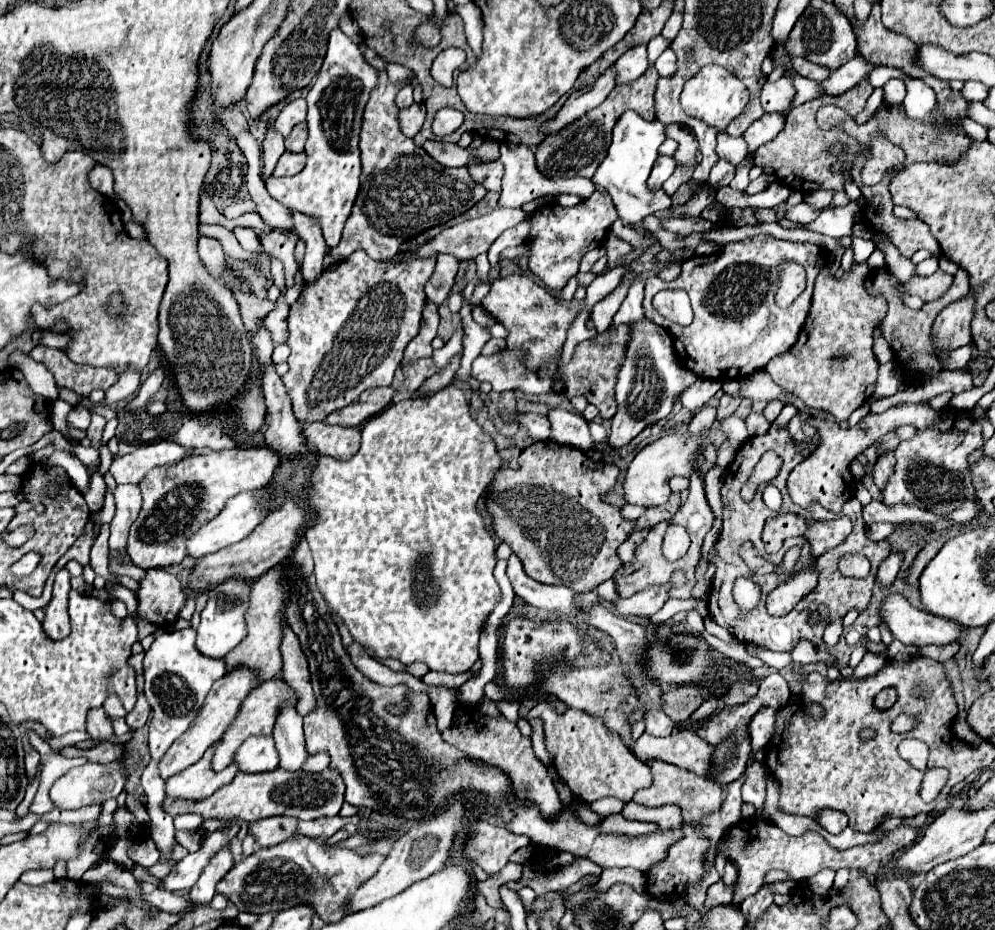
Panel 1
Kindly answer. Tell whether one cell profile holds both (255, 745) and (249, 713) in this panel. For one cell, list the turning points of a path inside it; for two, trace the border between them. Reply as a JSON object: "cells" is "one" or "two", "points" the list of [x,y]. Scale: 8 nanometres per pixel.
{"cells":"two","points":[[232,763],[234,752],[236,752],[244,740],[247,740],[250,736],[271,735]]}

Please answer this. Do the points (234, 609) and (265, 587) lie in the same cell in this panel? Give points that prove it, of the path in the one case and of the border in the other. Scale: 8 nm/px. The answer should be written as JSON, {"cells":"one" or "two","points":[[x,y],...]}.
{"cells":"two","points":[[224,659],[224,656],[229,654],[230,650],[238,646],[246,637],[245,611],[249,606],[251,583]]}

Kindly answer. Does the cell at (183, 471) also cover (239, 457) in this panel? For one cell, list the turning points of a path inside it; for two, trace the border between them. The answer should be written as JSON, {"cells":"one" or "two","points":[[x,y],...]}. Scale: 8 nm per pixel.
{"cells":"one","points":[[202,471]]}

